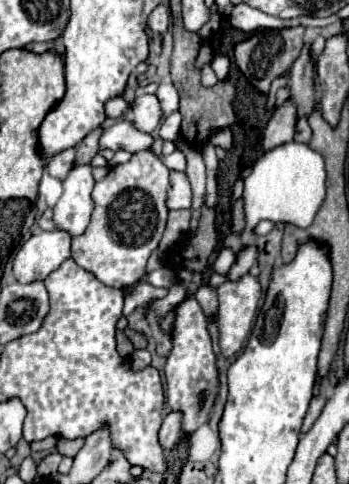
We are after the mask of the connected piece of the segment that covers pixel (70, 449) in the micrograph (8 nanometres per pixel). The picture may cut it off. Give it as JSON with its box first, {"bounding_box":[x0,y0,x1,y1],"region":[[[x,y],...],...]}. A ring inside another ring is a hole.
{"bounding_box":[57,438,83,456],"region":[[[59,438],[59,442],[57,442],[57,452],[61,454],[61,456],[75,456],[79,450],[81,450],[81,446],[83,446],[83,438],[77,438],[77,440],[63,440],[63,438]]]}

